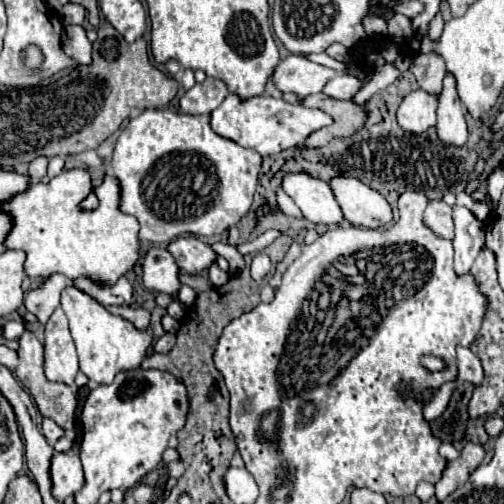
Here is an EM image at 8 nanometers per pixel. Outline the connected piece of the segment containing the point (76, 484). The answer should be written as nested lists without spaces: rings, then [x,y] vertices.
[[[77,451],[53,453],[51,459],[51,495],[57,501],[65,501],[69,495],[83,487],[83,469]]]

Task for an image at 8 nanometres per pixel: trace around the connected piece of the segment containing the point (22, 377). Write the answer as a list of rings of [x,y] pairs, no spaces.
[[[25,331],[21,335],[21,339],[19,339],[17,355],[19,355],[19,367],[13,371],[13,375],[29,391],[29,395],[35,399],[41,415],[53,419],[65,431],[75,429],[75,409],[77,409],[75,391],[71,387],[63,385],[63,383],[51,383],[51,381],[47,381],[47,377],[43,375],[43,343],[31,331]]]

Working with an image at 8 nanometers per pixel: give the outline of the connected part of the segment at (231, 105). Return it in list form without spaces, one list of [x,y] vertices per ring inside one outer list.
[[[229,93],[225,101],[211,113],[211,127],[217,131],[217,135],[225,139],[233,139],[241,147],[255,149],[261,155],[273,155],[283,149],[295,149],[303,145],[309,133],[331,125],[333,119],[319,111],[319,109],[307,109],[303,105],[285,103],[283,99],[273,97],[249,97],[241,99],[239,95]]]

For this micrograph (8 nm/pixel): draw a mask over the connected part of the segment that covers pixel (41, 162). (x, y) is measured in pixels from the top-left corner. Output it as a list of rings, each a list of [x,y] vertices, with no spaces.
[[[37,157],[29,163],[29,179],[31,181],[41,181],[47,175],[47,157]]]

